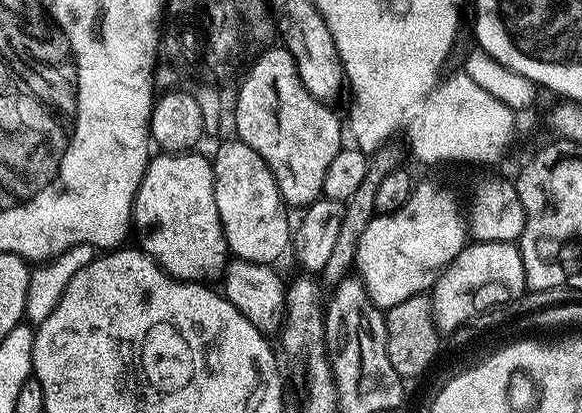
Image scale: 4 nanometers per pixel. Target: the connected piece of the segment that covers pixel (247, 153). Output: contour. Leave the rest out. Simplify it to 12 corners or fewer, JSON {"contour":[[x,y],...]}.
{"contour":[[239,139],[212,154],[234,258],[273,265],[291,245],[264,157]]}

